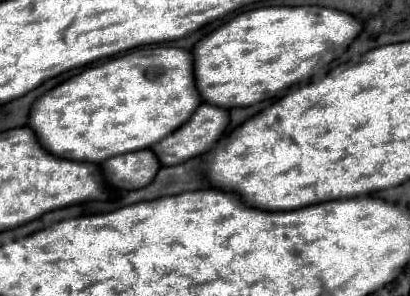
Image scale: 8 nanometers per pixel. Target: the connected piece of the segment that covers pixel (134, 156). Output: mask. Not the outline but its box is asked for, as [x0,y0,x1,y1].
[102,149,162,191]

